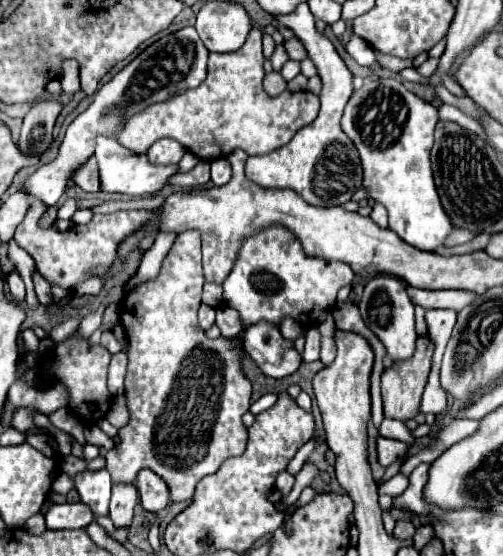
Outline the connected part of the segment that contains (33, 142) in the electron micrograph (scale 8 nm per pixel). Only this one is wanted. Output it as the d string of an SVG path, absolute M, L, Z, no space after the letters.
M49 99L33 103L31 111L23 119L21 137L19 137L19 153L25 157L41 157L51 145L51 133L57 115L61 113L63 105Z

